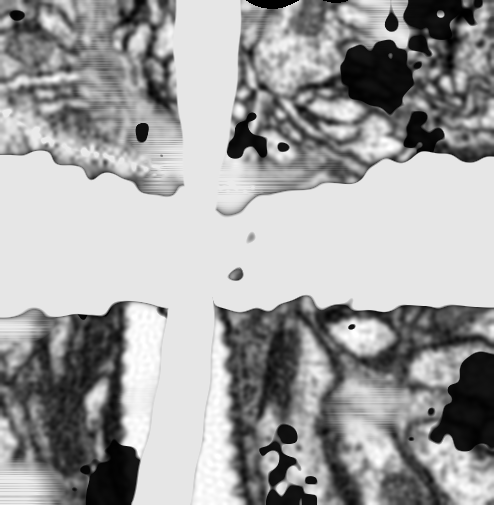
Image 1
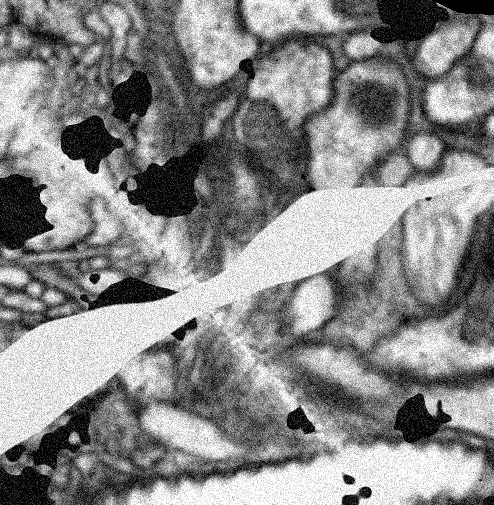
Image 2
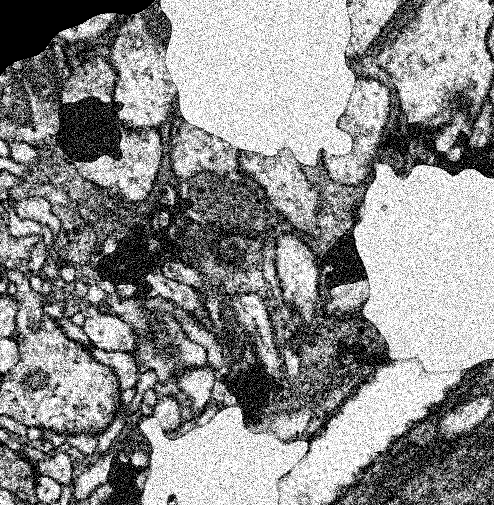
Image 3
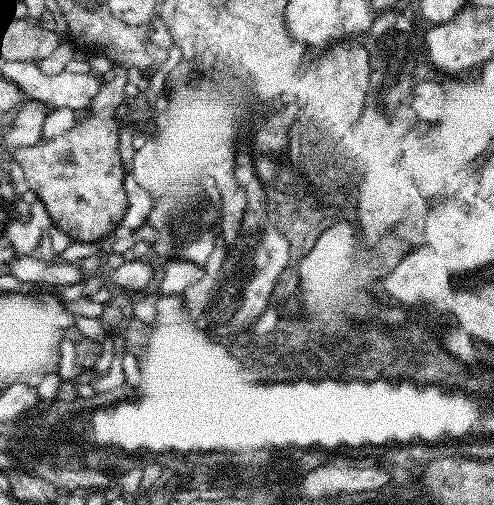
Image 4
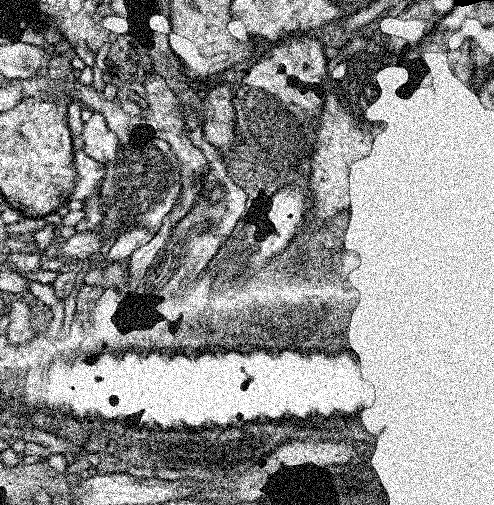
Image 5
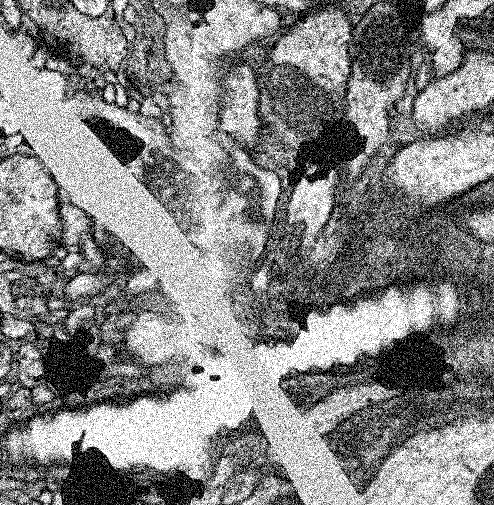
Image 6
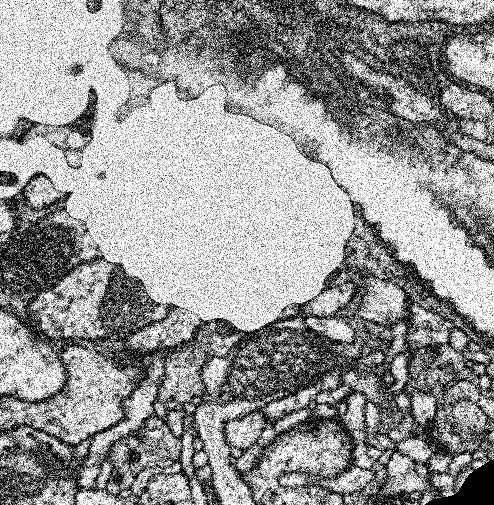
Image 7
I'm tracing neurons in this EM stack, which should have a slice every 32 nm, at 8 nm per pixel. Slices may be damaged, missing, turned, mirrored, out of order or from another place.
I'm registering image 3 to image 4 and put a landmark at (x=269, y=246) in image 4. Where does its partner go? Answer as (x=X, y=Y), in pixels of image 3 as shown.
(x=244, y=308)

